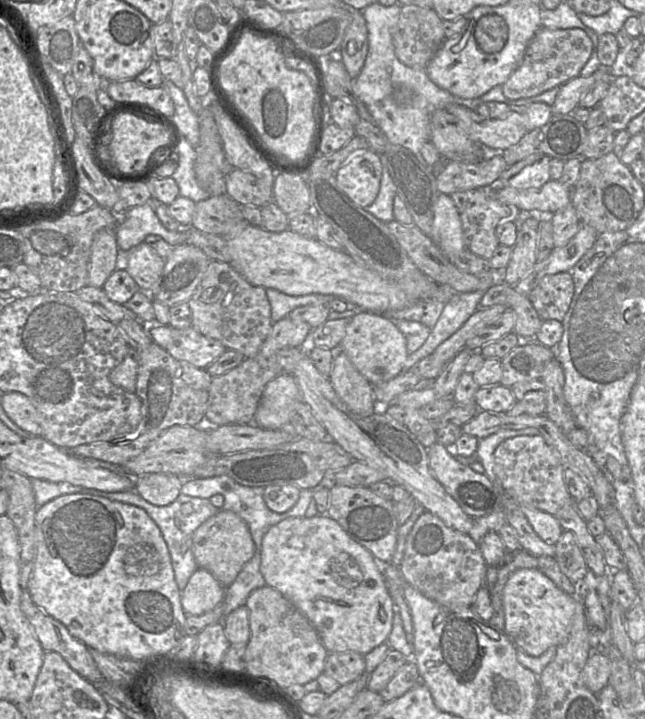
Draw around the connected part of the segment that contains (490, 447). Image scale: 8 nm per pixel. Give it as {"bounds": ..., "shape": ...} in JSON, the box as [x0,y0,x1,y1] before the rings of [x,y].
{"bounds":[475,428,539,493],"shape":[[[525,428],[521,430],[504,430],[492,434],[479,440],[475,454],[476,461],[480,462],[484,469],[485,475],[490,479],[498,493],[503,493],[504,489],[501,482],[494,473],[494,451],[503,441],[518,436],[537,436],[539,435],[535,428]]]}

